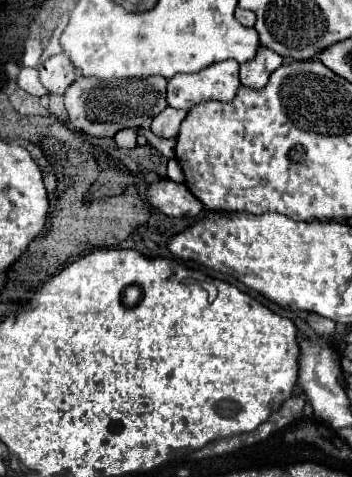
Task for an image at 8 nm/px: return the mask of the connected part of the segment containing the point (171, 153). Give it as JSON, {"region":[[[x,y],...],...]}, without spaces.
{"region":[[[139,129],[139,131],[146,138],[147,142],[155,147],[164,157],[167,159],[175,157],[175,139],[163,139],[157,137],[148,129]]]}

